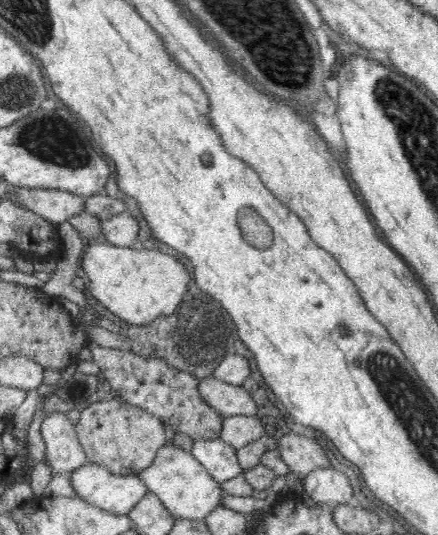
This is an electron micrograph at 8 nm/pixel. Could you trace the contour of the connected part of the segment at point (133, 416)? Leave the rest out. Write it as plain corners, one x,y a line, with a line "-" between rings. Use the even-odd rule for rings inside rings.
118,398
89,401
74,425
87,460
120,476
136,475
152,464
158,449
166,444
164,427
157,416

